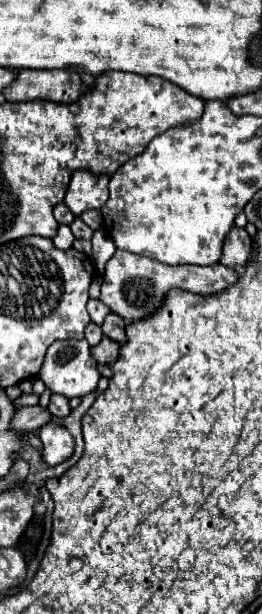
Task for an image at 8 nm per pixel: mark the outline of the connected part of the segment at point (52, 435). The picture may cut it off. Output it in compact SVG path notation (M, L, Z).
M50 422L38 430L38 436L44 444L42 458L48 466L56 466L56 464L60 464L72 456L74 438L64 426Z

